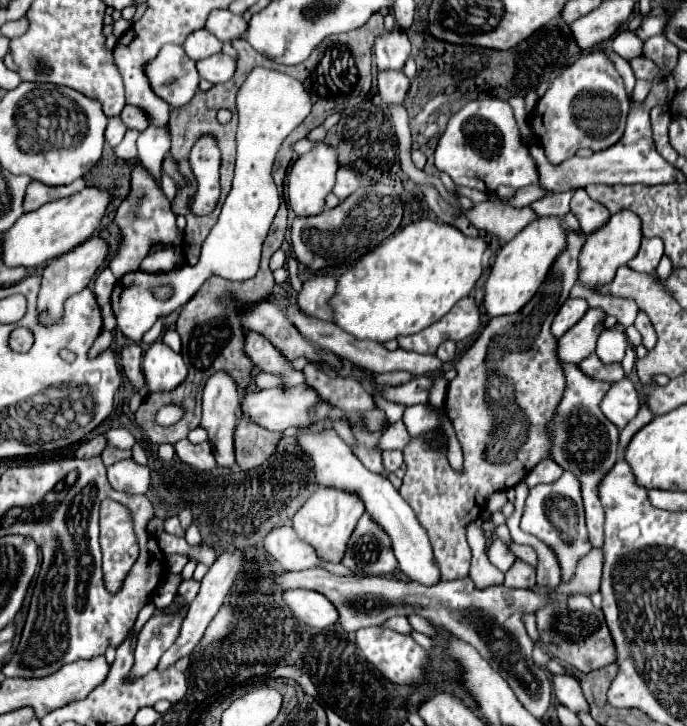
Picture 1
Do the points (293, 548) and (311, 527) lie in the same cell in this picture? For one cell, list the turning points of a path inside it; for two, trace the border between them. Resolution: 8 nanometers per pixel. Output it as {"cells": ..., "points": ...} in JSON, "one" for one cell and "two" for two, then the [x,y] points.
{"cells":"two","points":[[290,524],[299,539],[302,539],[305,543],[310,543],[310,546],[314,547],[318,558],[321,558],[322,562],[343,565]]}

